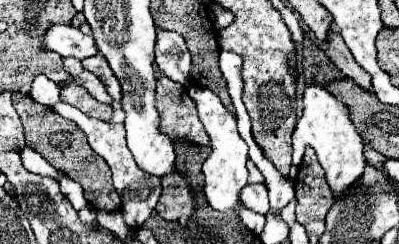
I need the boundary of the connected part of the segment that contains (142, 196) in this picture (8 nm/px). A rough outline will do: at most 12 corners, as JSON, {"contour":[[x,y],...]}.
{"contour":[[68,104],[74,120],[102,156],[122,198],[124,222],[140,228],[162,194],[160,176],[140,170],[126,130],[88,118]]}

